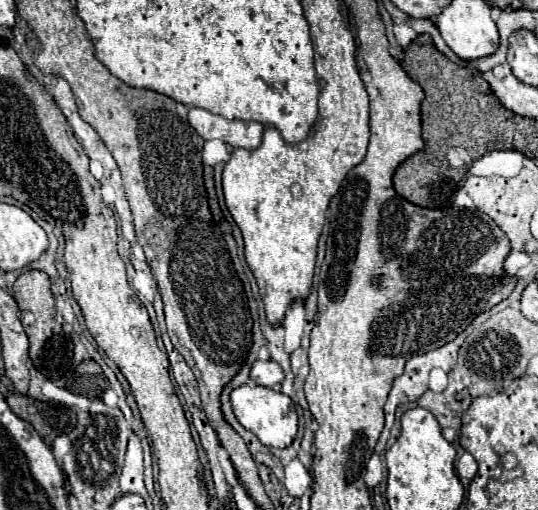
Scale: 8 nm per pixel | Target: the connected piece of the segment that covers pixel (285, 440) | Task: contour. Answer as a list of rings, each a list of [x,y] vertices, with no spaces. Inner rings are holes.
[[[241,385],[231,391],[231,405],[237,421],[267,447],[289,447],[297,435],[297,411],[295,403],[281,391],[261,385]]]

